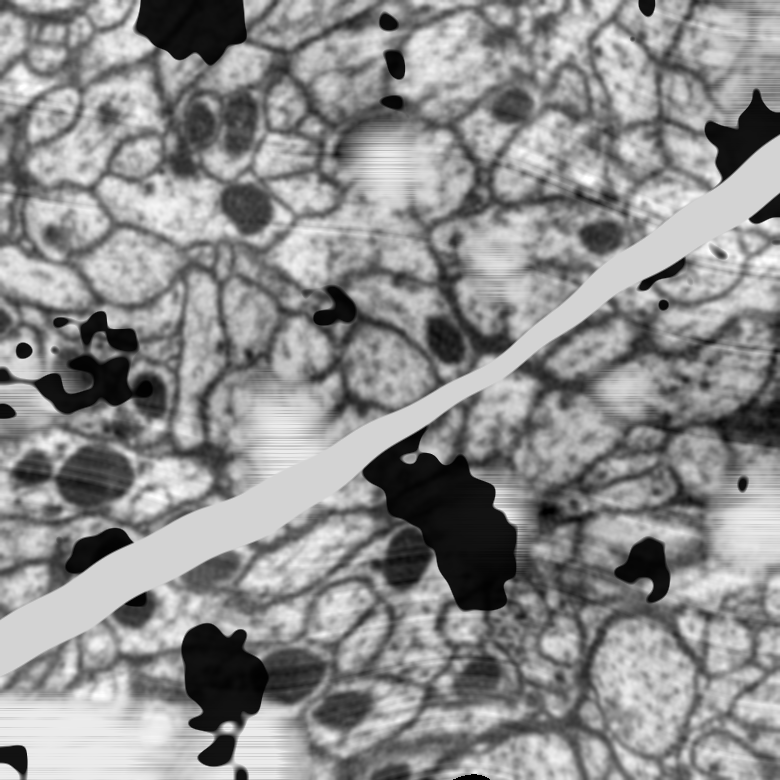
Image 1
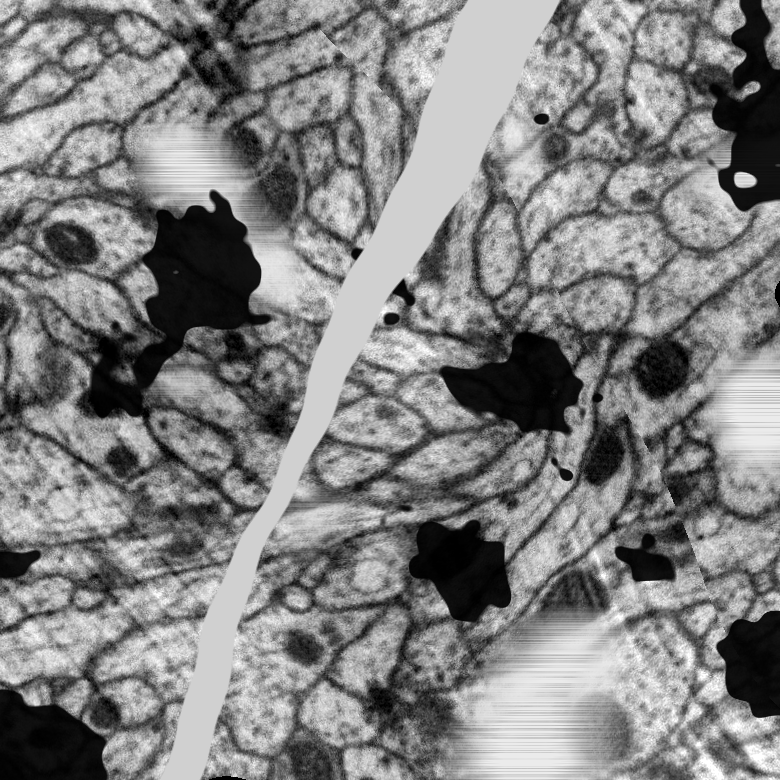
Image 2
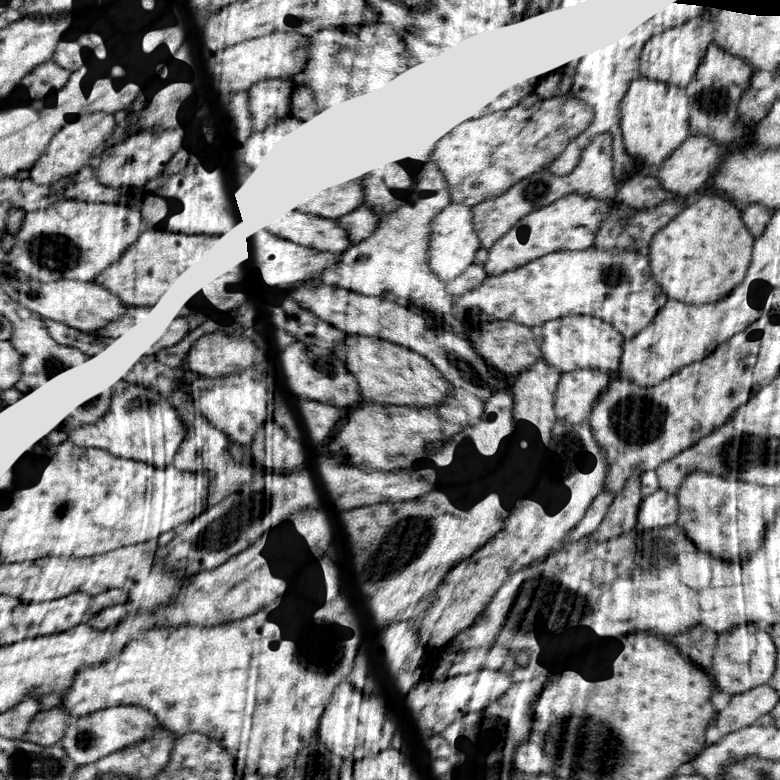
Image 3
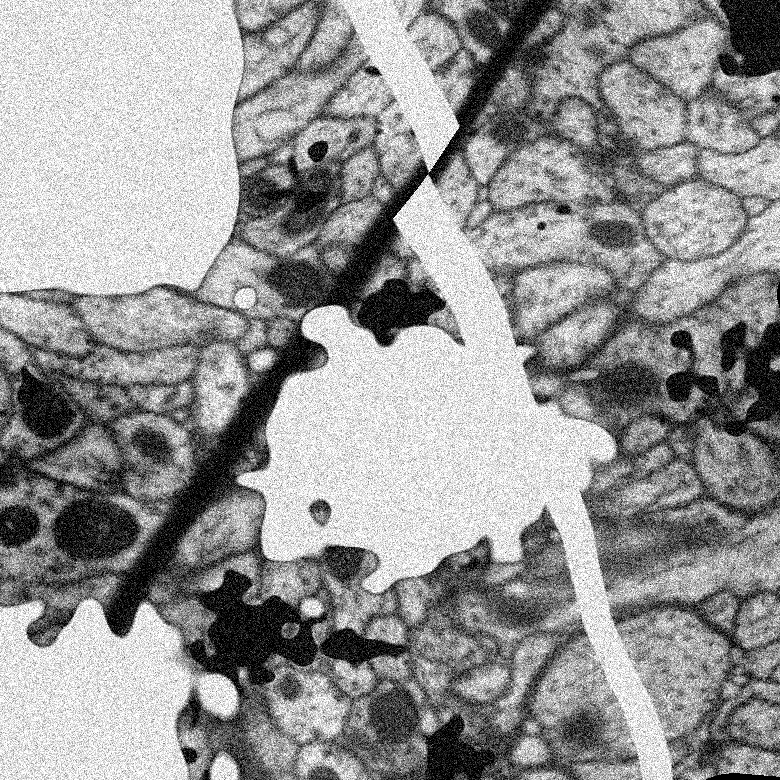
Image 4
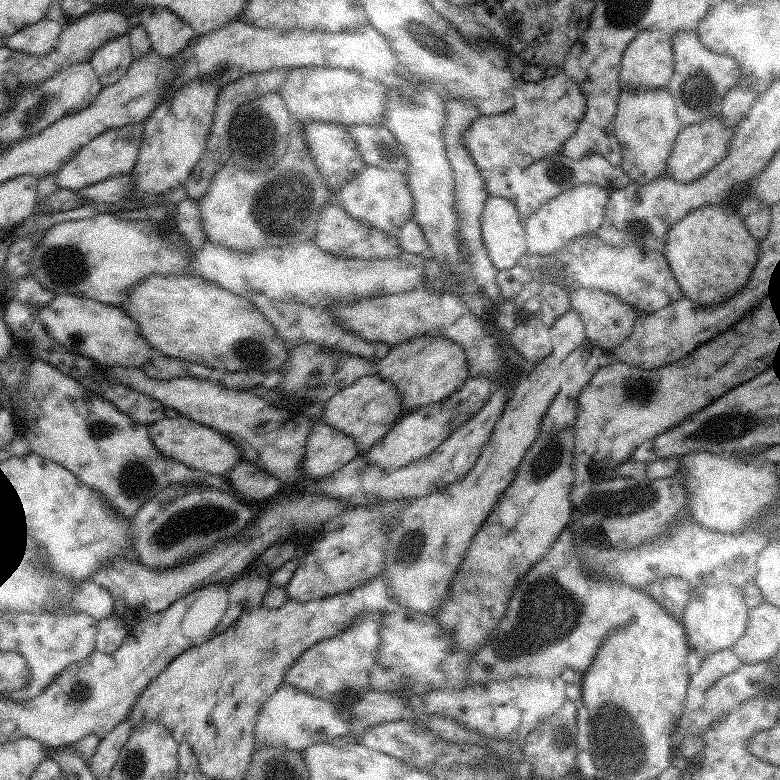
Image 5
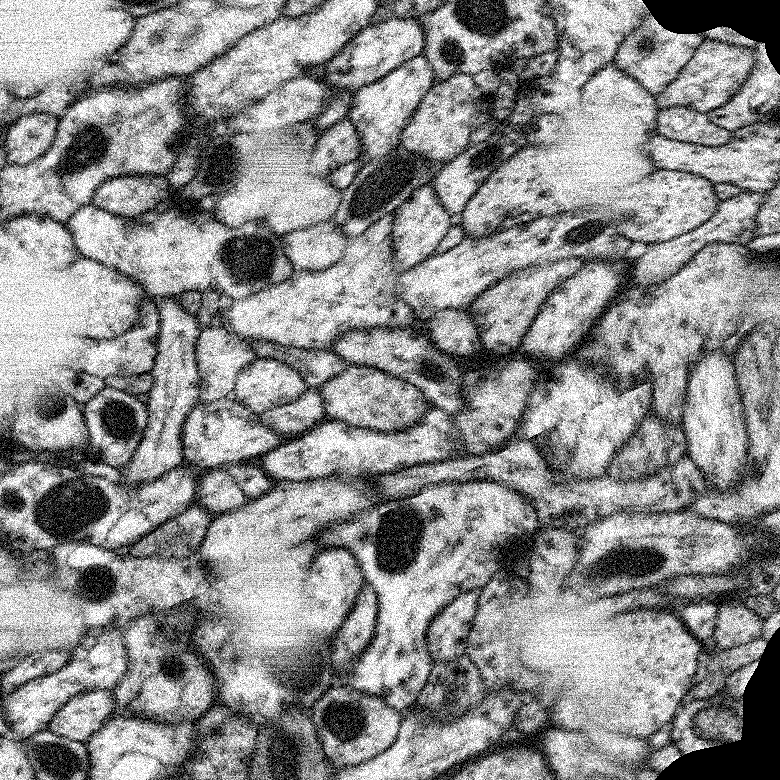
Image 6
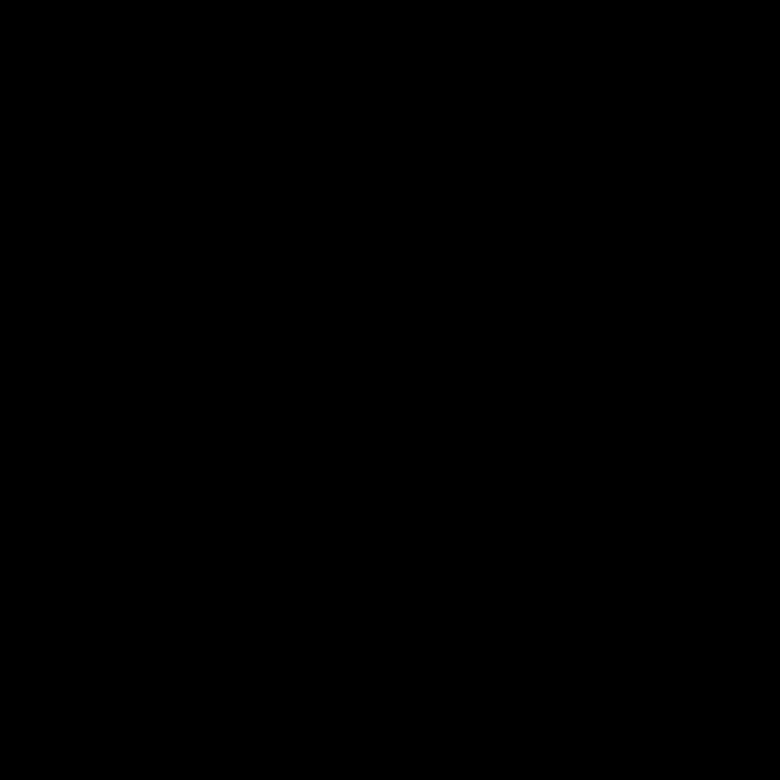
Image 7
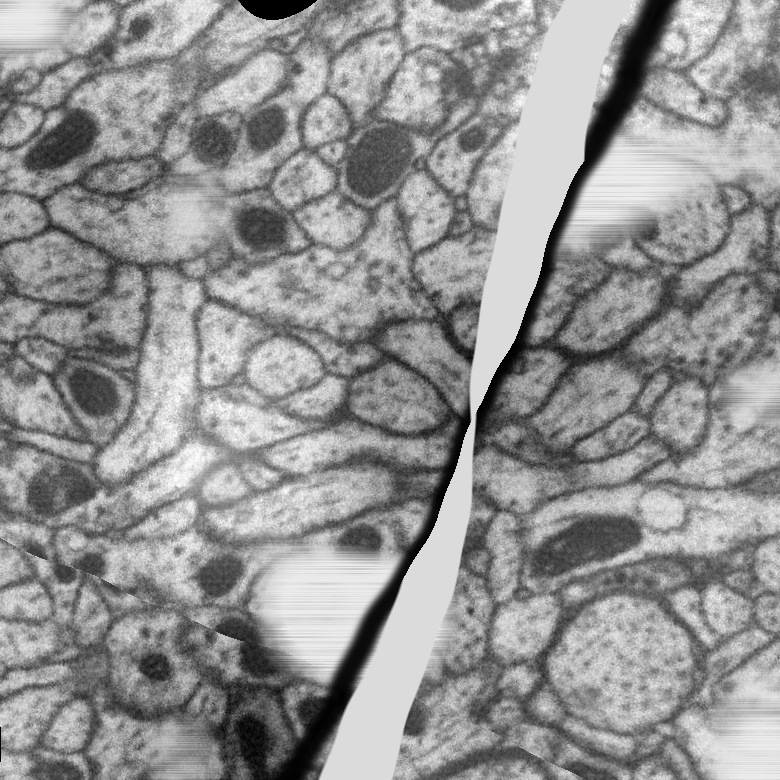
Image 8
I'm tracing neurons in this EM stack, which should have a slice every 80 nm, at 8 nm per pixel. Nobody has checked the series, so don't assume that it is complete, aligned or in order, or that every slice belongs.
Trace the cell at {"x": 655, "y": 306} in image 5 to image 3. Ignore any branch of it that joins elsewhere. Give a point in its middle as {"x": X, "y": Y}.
{"x": 615, "y": 287}

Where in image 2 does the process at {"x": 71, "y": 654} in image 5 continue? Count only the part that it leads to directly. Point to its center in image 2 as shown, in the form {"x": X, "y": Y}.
{"x": 10, "y": 600}

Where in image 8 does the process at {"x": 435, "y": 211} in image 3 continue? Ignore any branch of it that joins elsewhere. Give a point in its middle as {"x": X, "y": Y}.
{"x": 352, "y": 295}

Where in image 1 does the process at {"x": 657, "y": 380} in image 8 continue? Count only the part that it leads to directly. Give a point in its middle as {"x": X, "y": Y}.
{"x": 649, "y": 437}

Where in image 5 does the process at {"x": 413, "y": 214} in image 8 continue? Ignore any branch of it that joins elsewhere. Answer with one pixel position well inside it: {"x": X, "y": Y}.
{"x": 506, "y": 239}

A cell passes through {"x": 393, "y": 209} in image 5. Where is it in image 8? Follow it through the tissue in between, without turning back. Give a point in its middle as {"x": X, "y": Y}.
{"x": 304, "y": 178}

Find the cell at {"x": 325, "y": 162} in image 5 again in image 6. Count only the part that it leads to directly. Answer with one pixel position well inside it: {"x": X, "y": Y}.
{"x": 336, "y": 147}

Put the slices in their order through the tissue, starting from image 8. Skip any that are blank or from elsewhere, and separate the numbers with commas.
8, 6, 1, 4, 3, 2, 5

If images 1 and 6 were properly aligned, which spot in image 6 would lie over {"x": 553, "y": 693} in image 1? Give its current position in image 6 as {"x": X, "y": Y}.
{"x": 524, "y": 705}

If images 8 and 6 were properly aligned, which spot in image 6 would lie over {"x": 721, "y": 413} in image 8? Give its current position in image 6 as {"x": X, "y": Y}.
{"x": 749, "y": 403}

